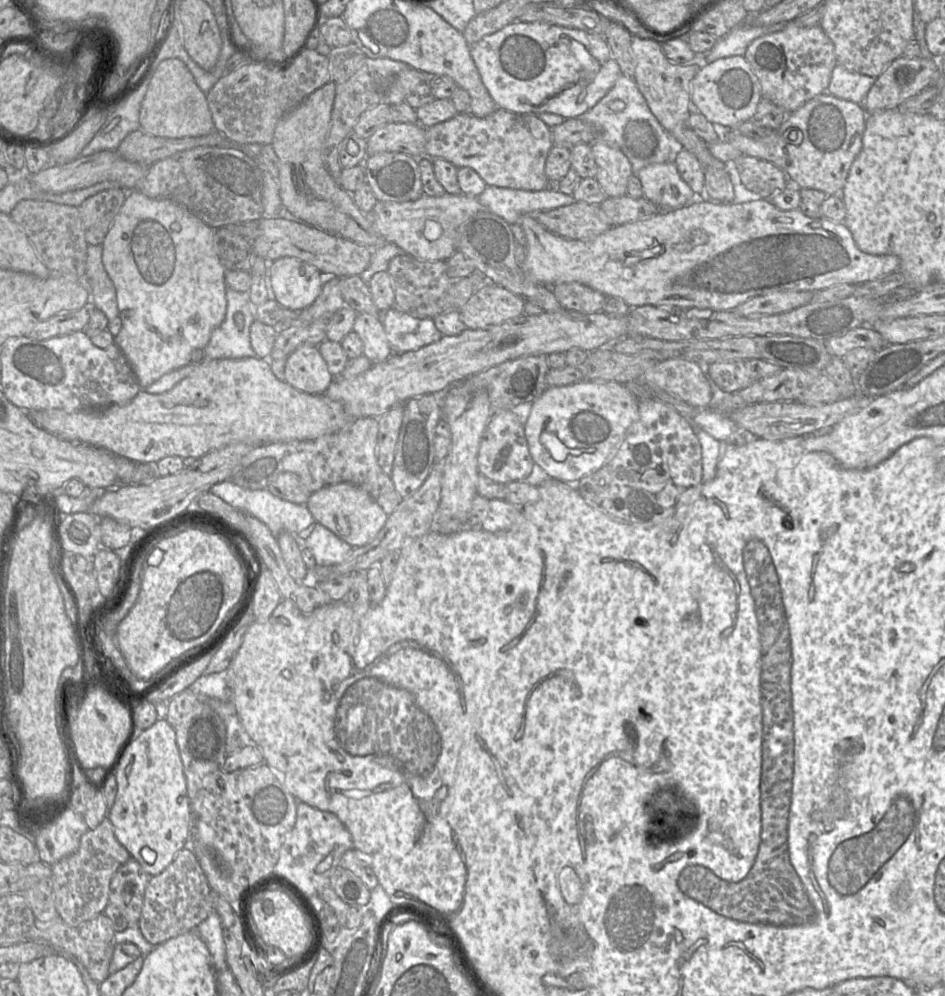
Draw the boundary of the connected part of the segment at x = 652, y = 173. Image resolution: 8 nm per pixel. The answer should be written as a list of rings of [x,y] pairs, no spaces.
[[[671,161],[650,164],[639,170],[636,176],[641,181],[643,196],[660,211],[684,207],[697,198]]]

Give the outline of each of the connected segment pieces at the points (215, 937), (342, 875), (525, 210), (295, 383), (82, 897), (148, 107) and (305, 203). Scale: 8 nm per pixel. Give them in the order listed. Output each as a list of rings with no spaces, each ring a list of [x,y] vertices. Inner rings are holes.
[[[212,911],[208,918],[197,926],[196,932],[208,947],[213,960],[213,968],[215,970],[216,977],[216,972],[228,968],[222,923],[219,914],[216,911]]]
[[[338,866],[330,877],[330,887],[349,906],[367,906],[370,890],[351,871]]]
[[[554,185],[541,191],[486,186],[485,190],[477,198],[485,210],[503,218],[510,225],[518,223],[525,215],[536,215],[542,211],[556,209],[576,202],[572,195],[560,192]]]
[[[302,345],[287,357],[285,376],[292,387],[311,395],[325,394],[335,379],[318,346],[313,345]]]
[[[107,816],[95,829],[85,832],[78,849],[51,867],[50,883],[60,918],[67,925],[79,928],[103,913],[109,903],[111,879],[130,857],[130,853],[115,837],[113,824]]]
[[[169,58],[153,71],[140,108],[140,129],[157,137],[177,139],[206,136],[216,131],[206,93],[197,86],[187,66]]]
[[[328,82],[287,112],[277,123],[271,143],[279,162],[277,177],[282,206],[296,219],[363,245],[370,249],[387,243],[374,229],[370,214],[364,214],[353,202],[352,194],[342,189],[324,166],[322,148],[335,99],[336,83]]]

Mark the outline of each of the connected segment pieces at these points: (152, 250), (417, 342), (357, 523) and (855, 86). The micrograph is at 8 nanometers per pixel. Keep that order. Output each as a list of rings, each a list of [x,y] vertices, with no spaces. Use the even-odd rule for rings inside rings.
[[[137,189],[127,191],[102,247],[103,265],[115,286],[122,321],[114,342],[144,389],[164,374],[190,364],[192,352],[207,346],[211,332],[226,315],[226,269],[216,252],[213,228],[184,206],[168,199],[149,198]]]
[[[394,307],[382,313],[381,320],[394,353],[417,351],[443,336],[432,318],[419,319]]]
[[[348,482],[328,485],[313,492],[306,507],[318,523],[328,528],[353,548],[371,542],[388,519],[388,515],[367,491]]]
[[[837,64],[832,71],[826,92],[835,97],[863,105],[875,81],[875,77],[849,71]]]

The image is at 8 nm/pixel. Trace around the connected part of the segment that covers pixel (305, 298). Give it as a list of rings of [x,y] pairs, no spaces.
[[[295,257],[268,263],[274,298],[284,309],[300,312],[321,294],[326,276],[315,266]]]

